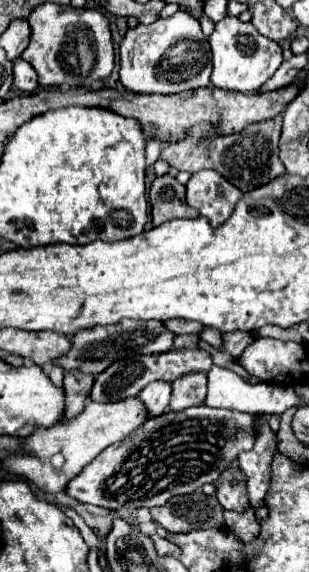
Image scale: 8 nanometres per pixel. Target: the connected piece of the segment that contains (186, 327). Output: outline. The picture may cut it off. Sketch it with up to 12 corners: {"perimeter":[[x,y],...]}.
{"perimeter":[[168,320],[174,334],[200,334],[200,322]]}

